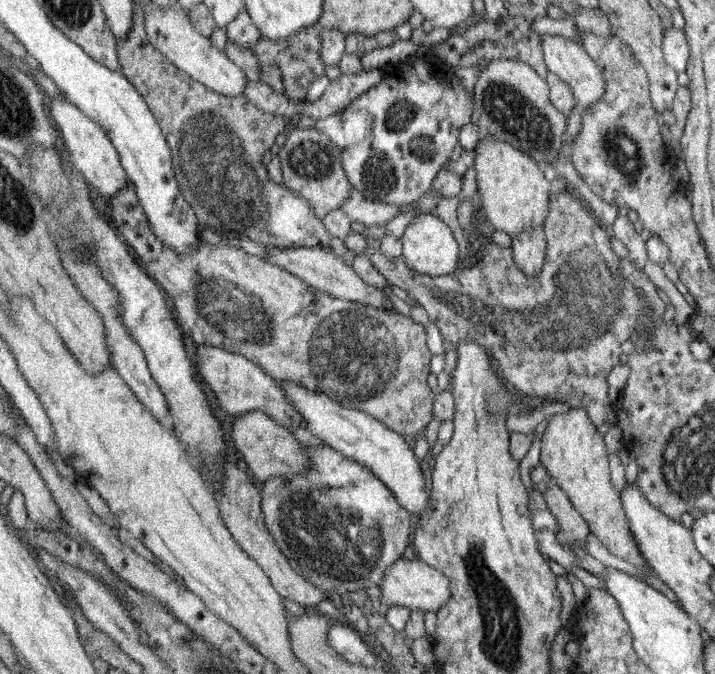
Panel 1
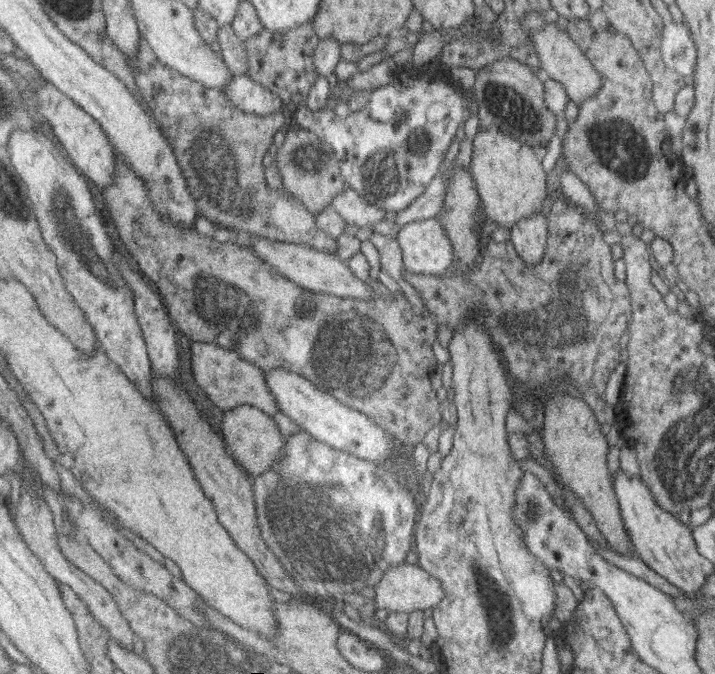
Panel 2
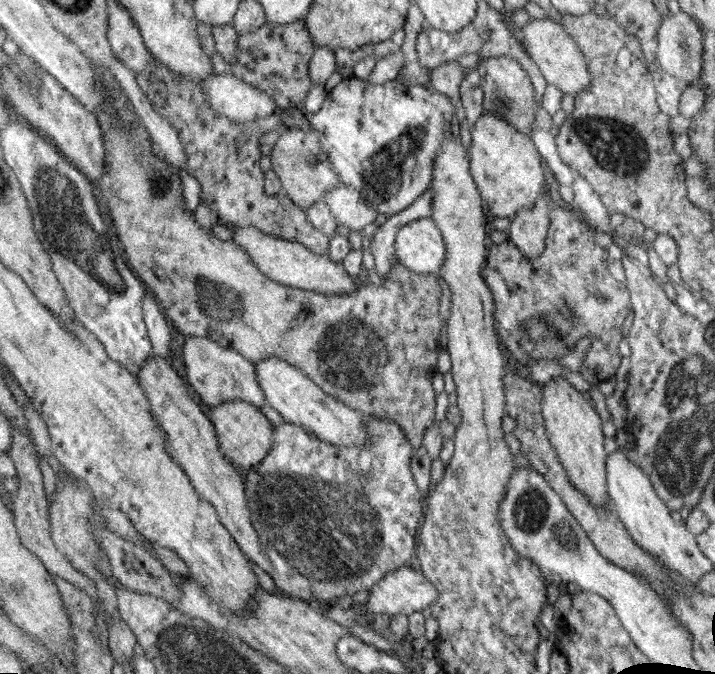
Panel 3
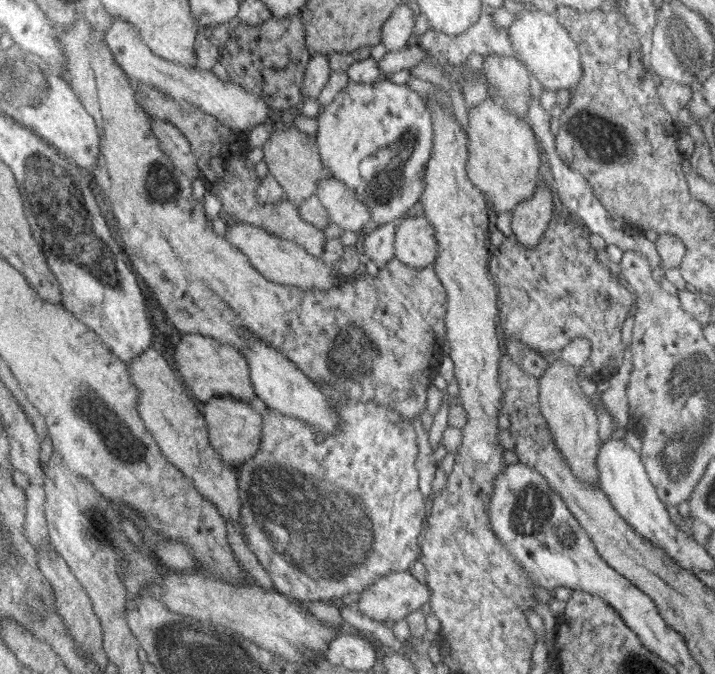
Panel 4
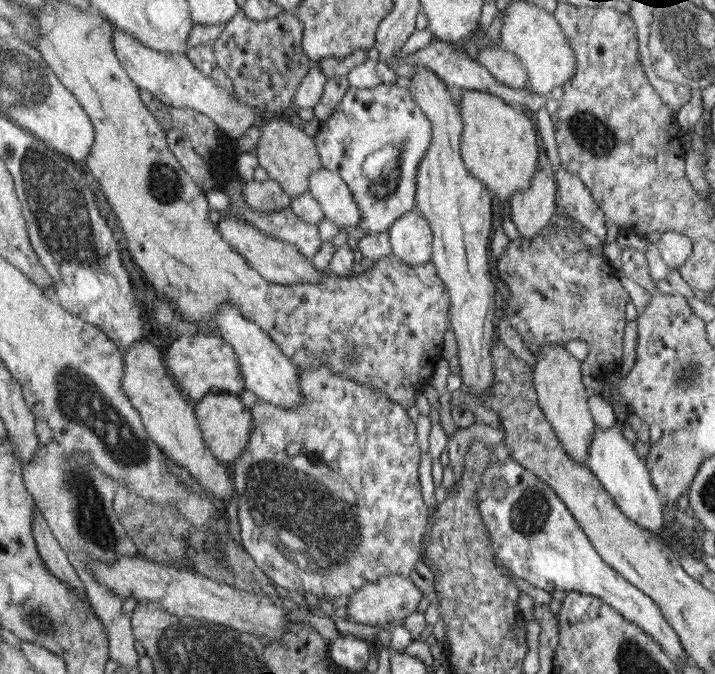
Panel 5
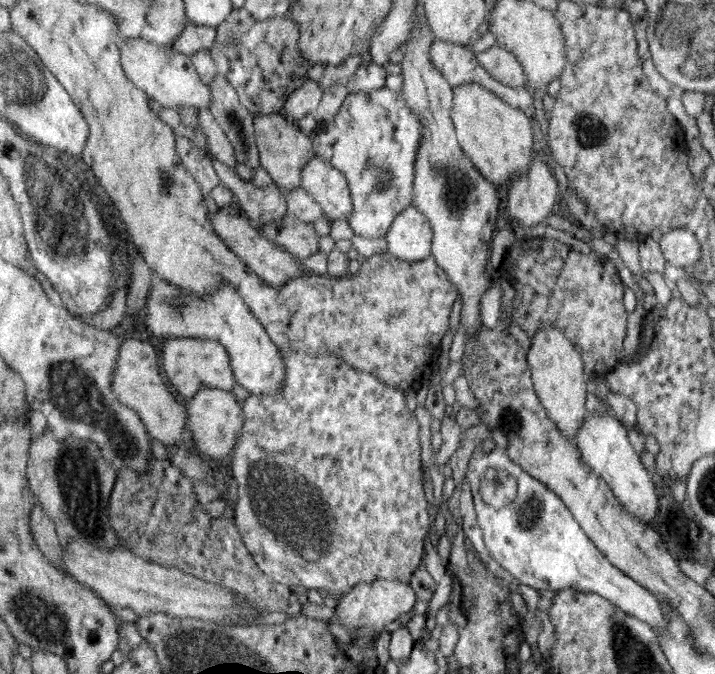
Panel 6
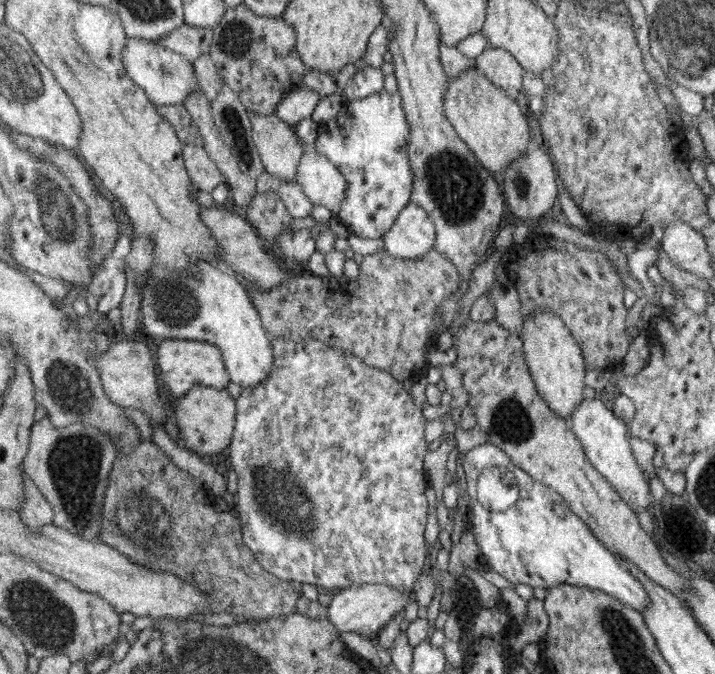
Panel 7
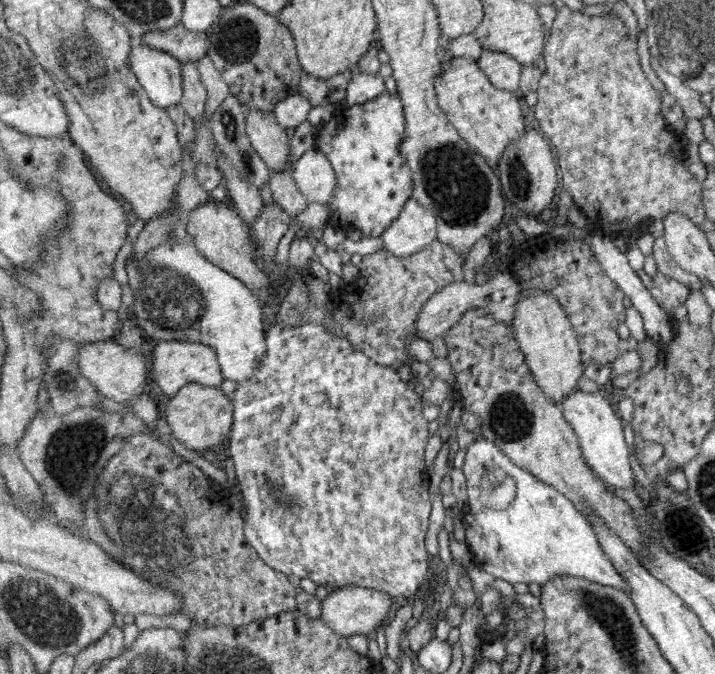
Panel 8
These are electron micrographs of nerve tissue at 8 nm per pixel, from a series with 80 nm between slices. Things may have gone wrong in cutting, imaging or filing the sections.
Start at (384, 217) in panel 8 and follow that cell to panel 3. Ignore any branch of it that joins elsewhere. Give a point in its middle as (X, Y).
(382, 140)

